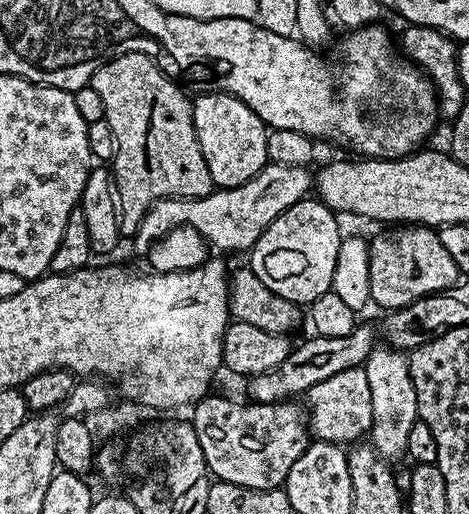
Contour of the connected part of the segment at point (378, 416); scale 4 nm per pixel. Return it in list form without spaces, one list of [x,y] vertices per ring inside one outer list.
[[[395,348],[373,350],[364,363],[362,369],[366,378],[370,380],[370,398],[374,404],[374,416],[370,431],[370,444],[373,448],[389,460],[404,458],[410,440],[410,428],[418,420],[416,413],[416,393],[414,384],[410,380],[408,359],[401,351]]]

